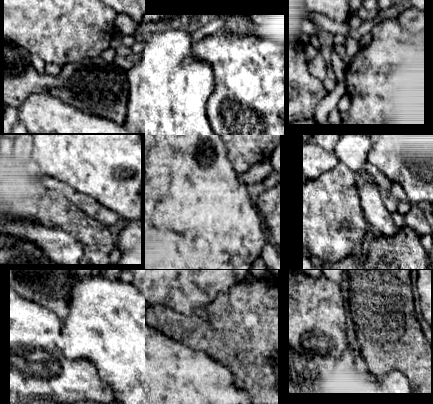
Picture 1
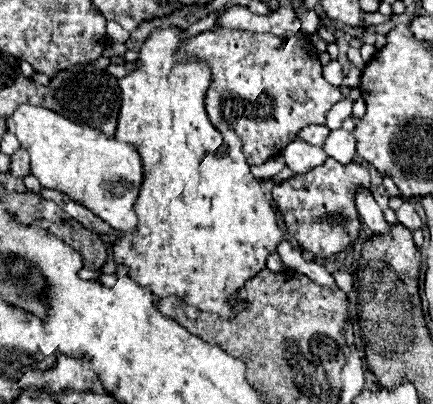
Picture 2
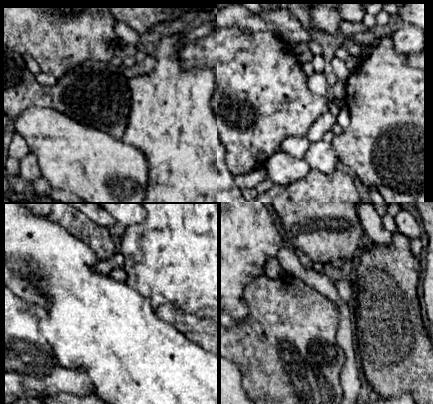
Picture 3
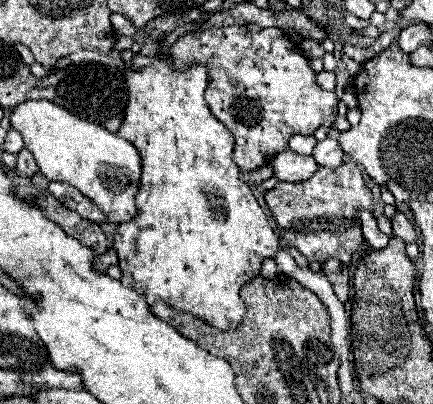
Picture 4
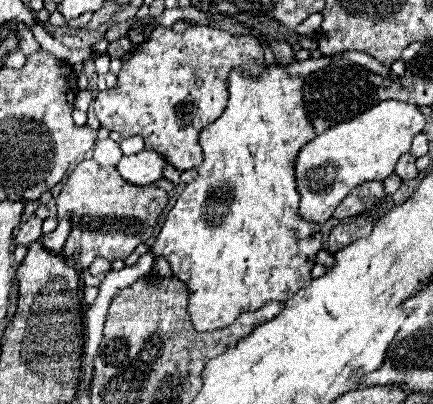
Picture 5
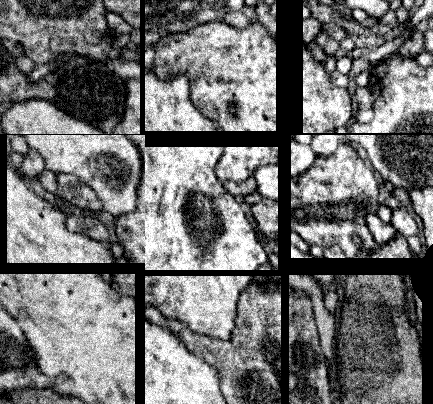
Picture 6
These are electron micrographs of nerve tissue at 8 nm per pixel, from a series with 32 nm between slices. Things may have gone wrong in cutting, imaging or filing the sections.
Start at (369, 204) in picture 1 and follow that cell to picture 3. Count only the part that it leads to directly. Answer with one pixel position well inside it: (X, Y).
(370, 220)

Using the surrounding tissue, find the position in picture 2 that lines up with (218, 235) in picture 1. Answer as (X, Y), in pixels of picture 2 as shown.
(234, 229)

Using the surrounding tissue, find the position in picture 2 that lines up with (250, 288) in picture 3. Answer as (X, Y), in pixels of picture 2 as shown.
(252, 282)

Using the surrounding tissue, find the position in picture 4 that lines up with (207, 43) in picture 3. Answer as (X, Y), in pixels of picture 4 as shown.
(203, 35)

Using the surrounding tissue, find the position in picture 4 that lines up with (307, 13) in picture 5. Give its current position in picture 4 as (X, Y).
(125, 13)

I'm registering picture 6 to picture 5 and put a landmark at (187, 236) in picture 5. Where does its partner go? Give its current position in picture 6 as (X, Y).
(234, 248)

